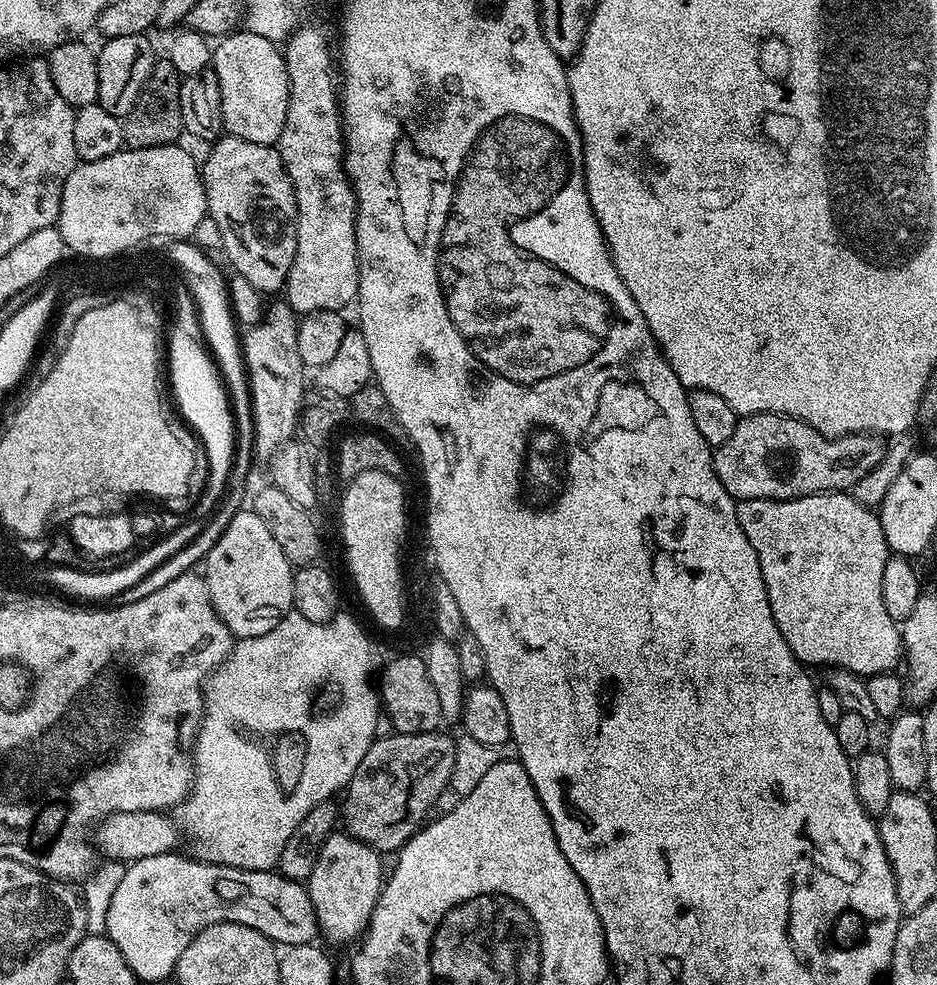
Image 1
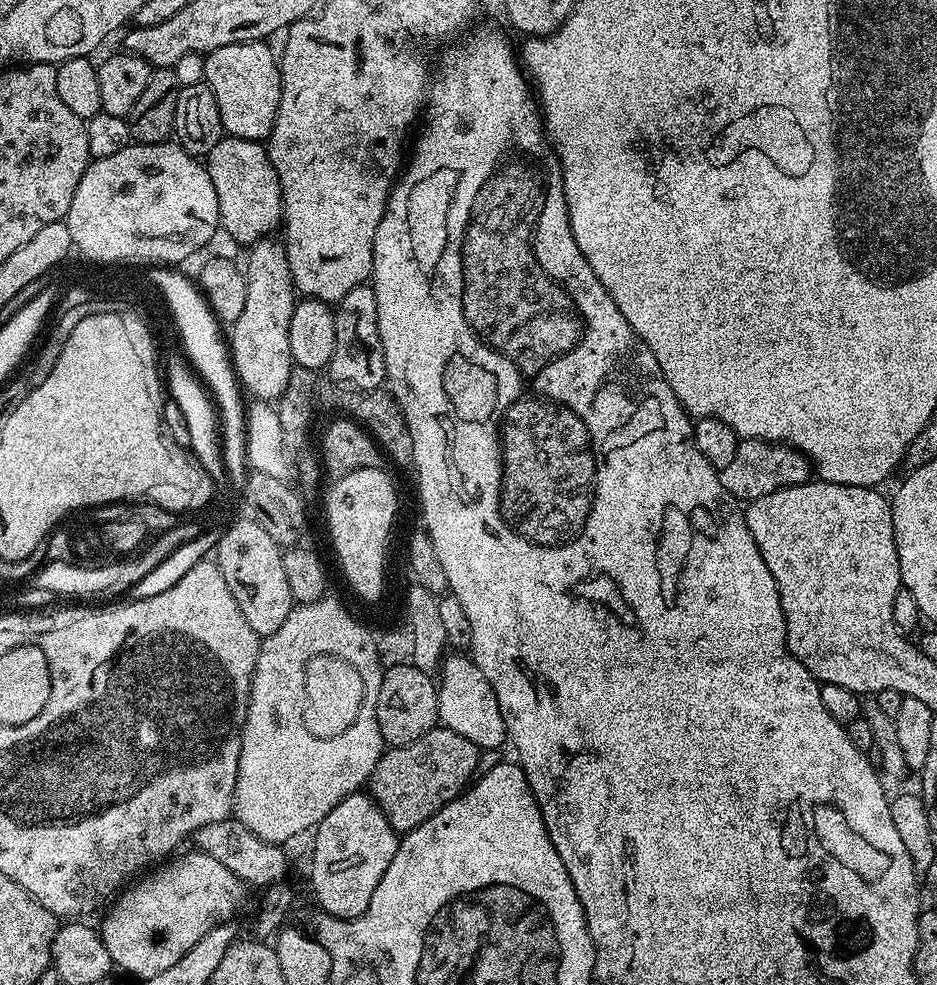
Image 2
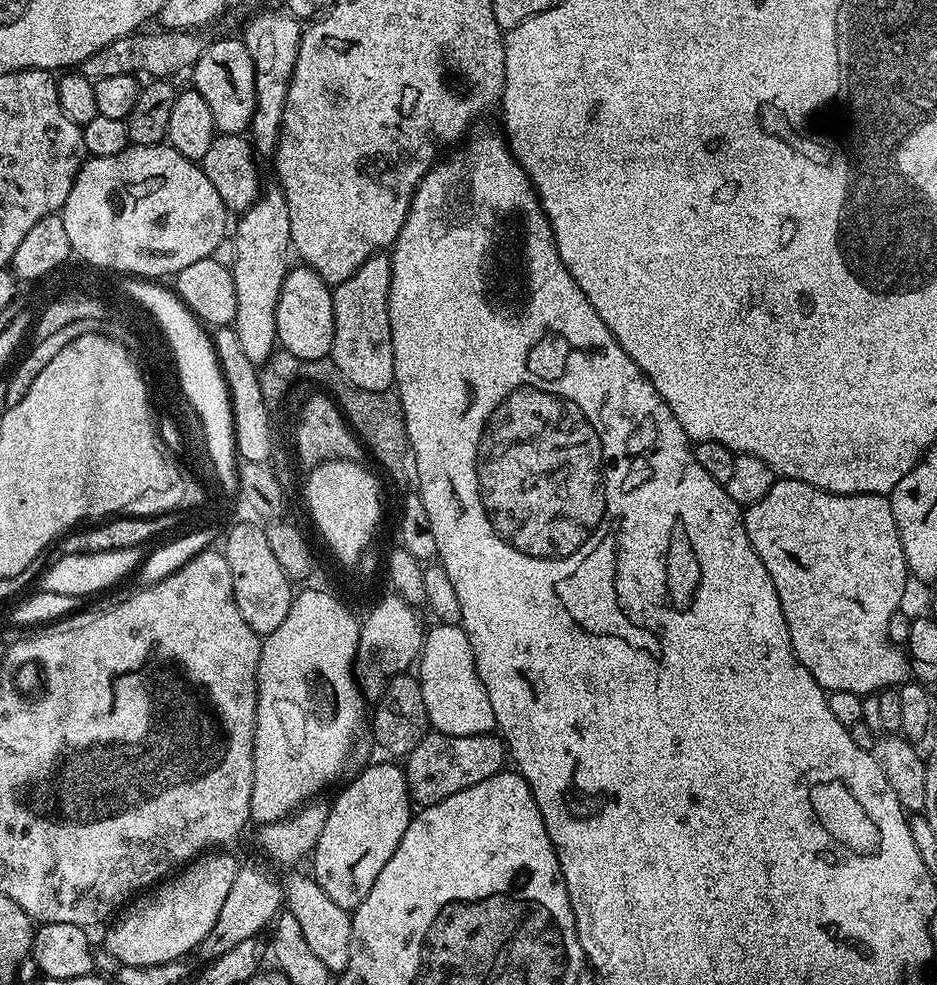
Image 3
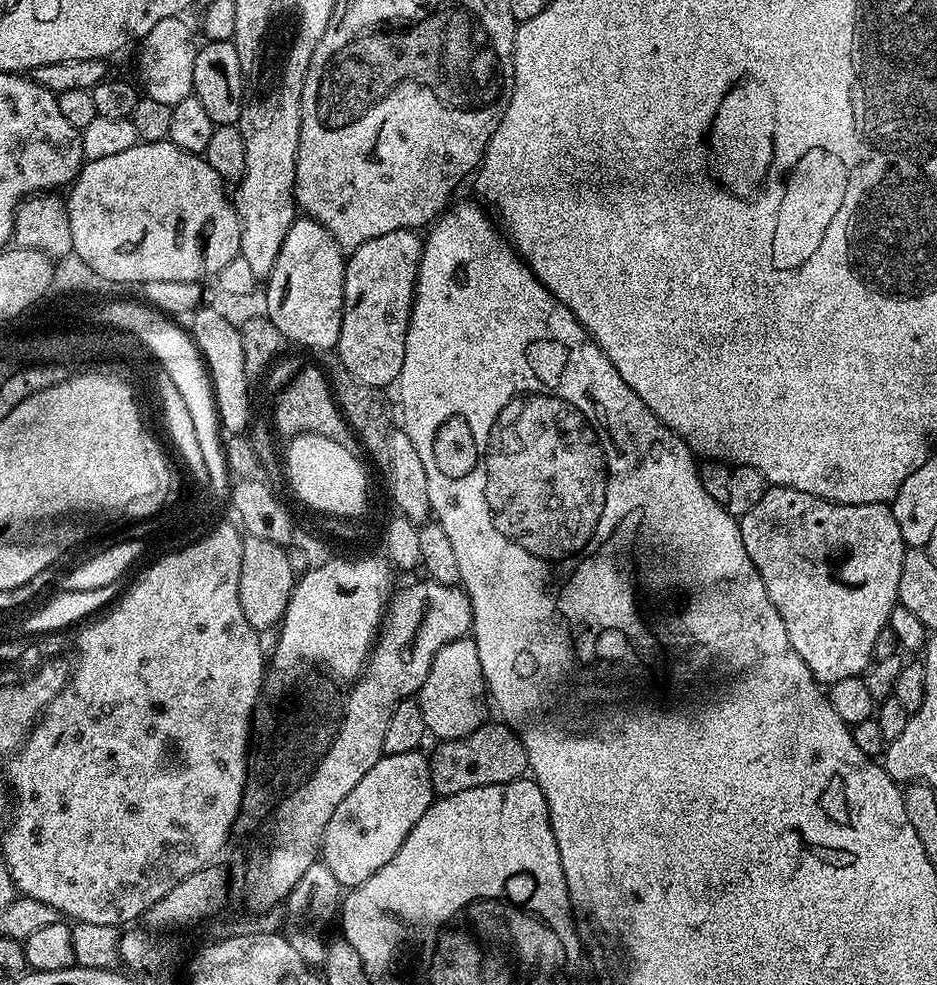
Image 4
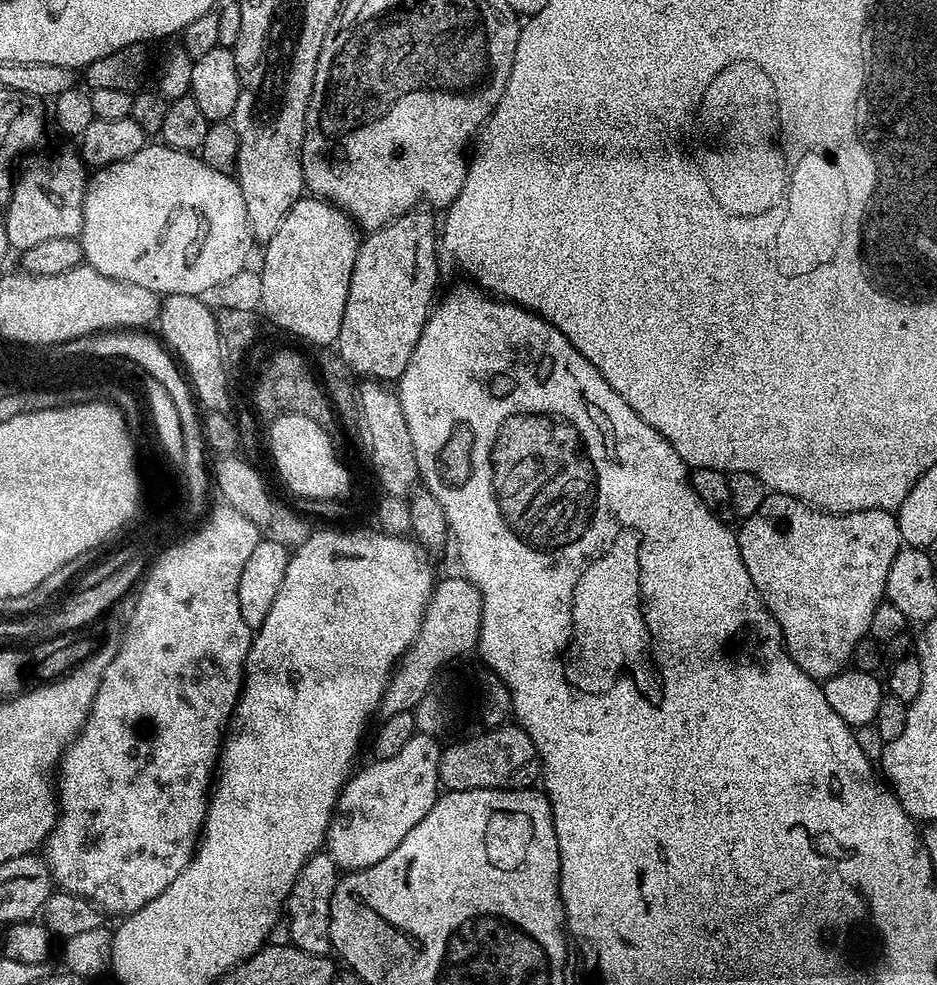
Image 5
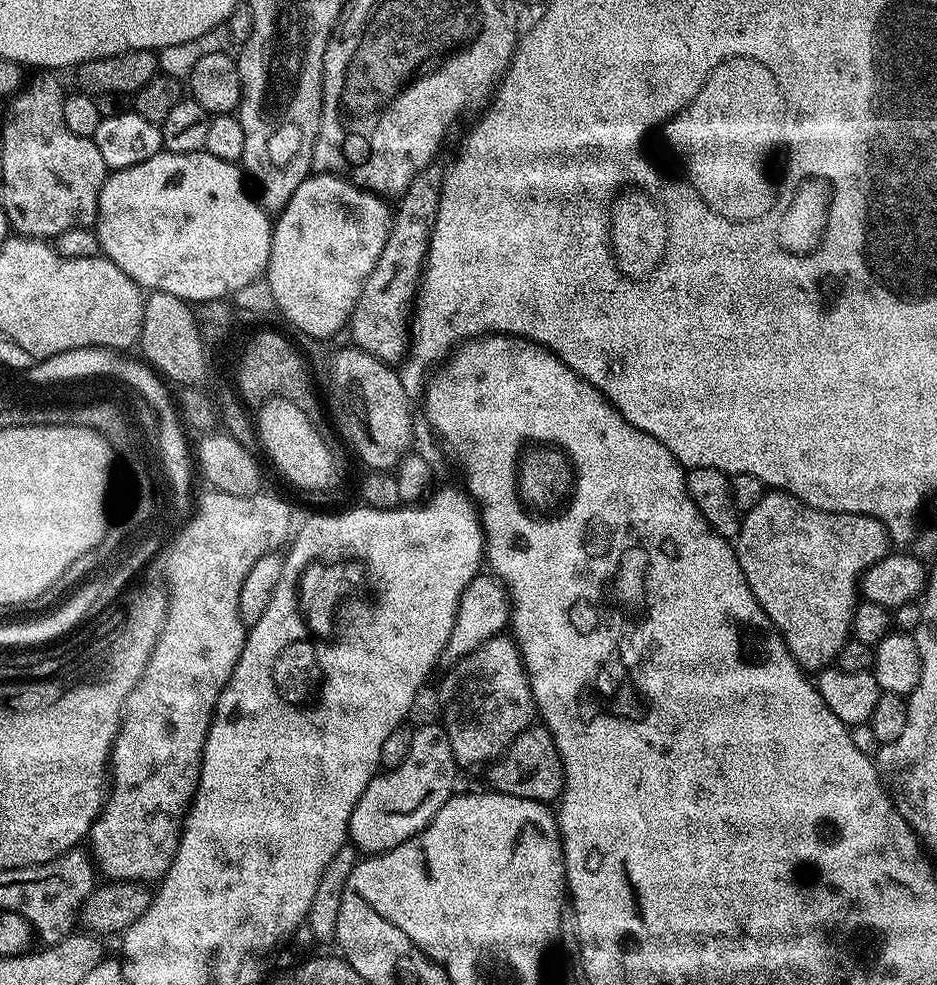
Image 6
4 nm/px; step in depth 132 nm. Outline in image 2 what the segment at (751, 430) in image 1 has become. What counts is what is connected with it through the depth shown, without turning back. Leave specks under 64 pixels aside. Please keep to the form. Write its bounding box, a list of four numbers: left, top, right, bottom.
[719,439,814,502]

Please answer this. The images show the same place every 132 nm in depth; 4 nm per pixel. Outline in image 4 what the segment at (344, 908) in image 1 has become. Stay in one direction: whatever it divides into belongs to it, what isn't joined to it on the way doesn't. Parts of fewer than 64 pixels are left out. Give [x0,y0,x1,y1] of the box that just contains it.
[322,751,434,889]

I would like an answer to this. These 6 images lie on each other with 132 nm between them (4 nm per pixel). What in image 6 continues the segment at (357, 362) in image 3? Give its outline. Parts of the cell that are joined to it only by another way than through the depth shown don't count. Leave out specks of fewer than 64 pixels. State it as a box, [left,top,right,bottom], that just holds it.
[351,163,445,365]

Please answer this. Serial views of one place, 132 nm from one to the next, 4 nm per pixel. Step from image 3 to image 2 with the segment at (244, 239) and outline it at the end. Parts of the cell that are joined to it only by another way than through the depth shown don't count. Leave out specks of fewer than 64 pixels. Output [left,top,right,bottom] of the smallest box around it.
[230,238,298,402]

